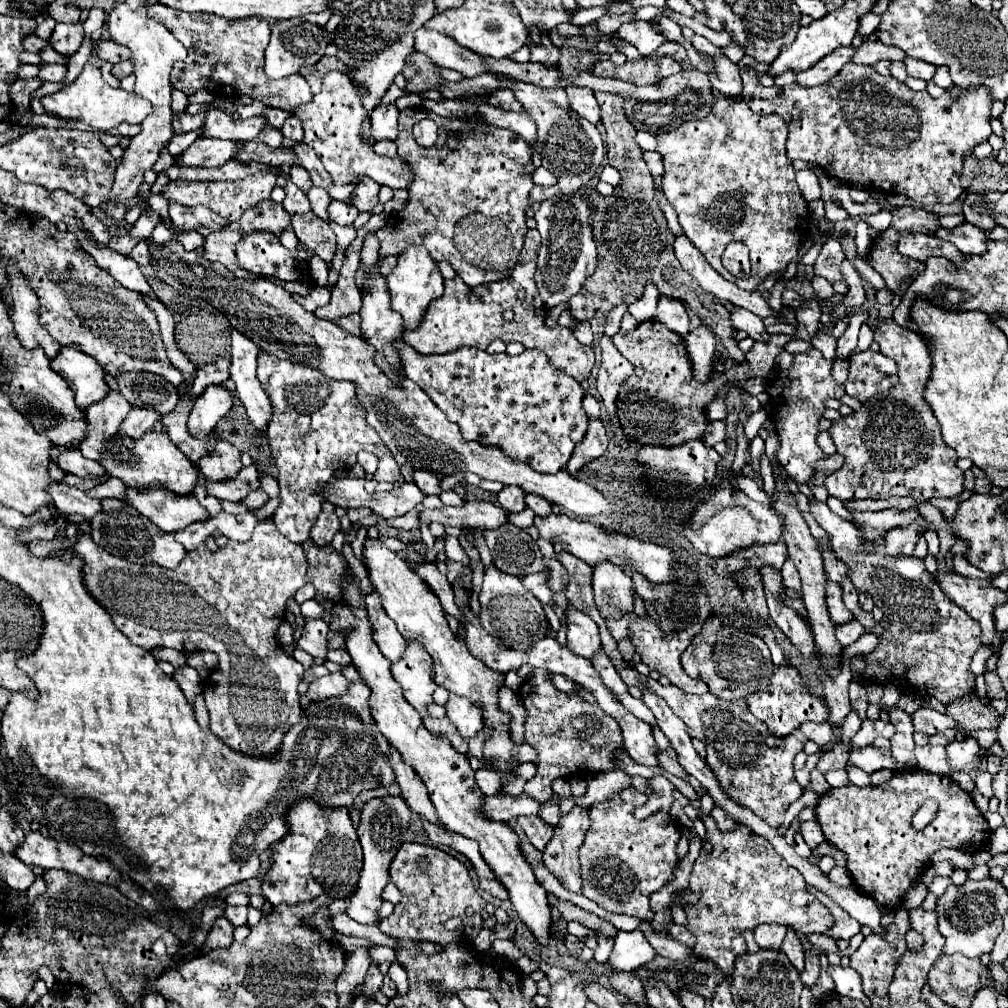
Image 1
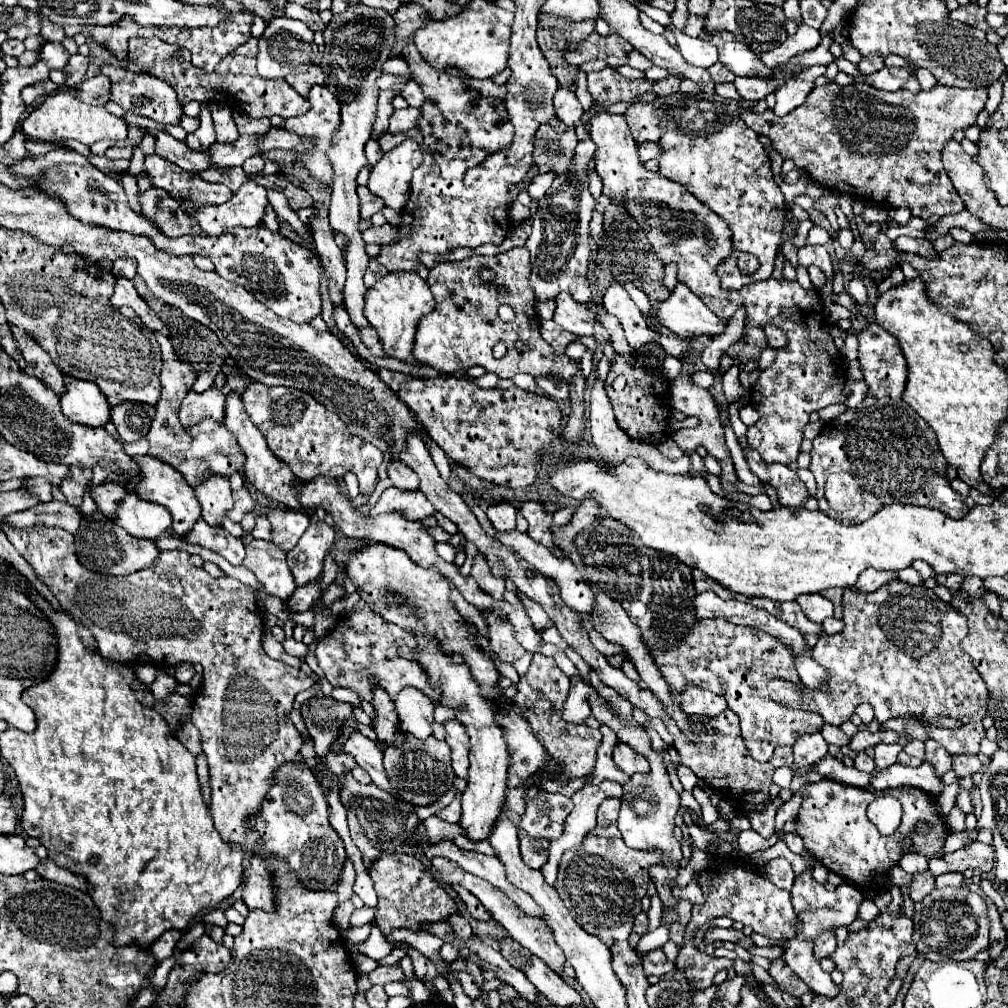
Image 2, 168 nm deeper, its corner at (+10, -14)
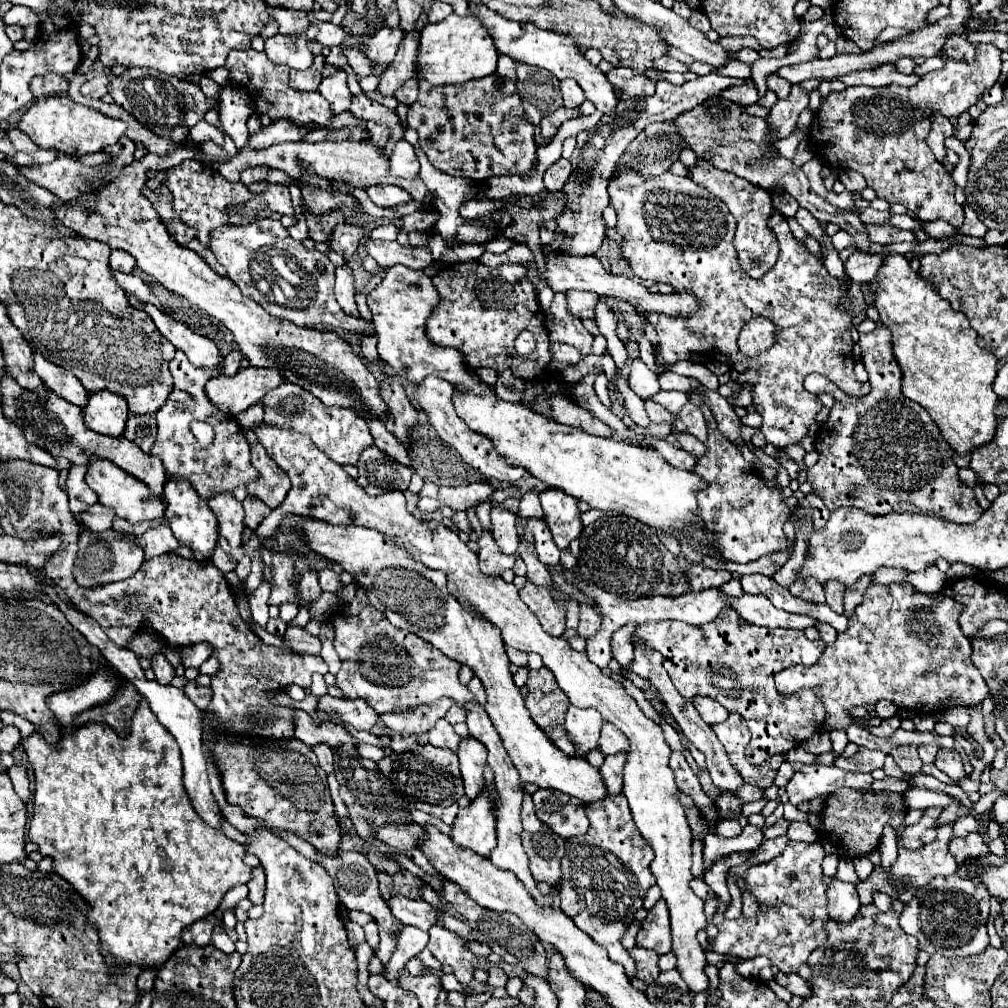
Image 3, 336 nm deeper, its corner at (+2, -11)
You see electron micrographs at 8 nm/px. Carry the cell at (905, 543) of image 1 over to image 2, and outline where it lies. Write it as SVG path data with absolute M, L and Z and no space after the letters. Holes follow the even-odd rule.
M867 568L865 572L861 572L857 588L865 590L865 592L873 592L879 586L883 586L883 584L887 584L887 582L891 582L895 578L897 578L895 570L873 570L873 568Z

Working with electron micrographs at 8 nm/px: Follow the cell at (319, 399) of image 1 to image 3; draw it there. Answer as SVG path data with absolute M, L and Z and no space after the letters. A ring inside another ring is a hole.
M289 381L271 389L261 401L265 403L265 417L263 417L265 423L309 435L311 441L317 445L317 449L339 465L357 463L361 451L367 445L373 445L369 427L365 427L365 421L355 411L343 407L327 407L315 395Z

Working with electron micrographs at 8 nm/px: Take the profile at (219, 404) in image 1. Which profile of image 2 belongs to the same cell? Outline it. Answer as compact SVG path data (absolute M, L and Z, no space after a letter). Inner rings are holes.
M237 376L237 378L227 378L223 388L209 388L209 390L205 390L201 394L191 390L185 396L185 400L181 404L181 410L179 410L179 420L181 420L183 428L199 424L203 418L211 418L215 422L223 422L227 394L231 390L243 392L247 384L249 384L249 380L245 380L243 376Z

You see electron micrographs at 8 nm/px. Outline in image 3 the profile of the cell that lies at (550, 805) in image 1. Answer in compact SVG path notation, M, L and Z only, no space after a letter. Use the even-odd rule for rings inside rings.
M537 789L533 793L533 803L539 821L559 837L571 839L587 833L589 819L585 815L585 805L577 797L553 789Z

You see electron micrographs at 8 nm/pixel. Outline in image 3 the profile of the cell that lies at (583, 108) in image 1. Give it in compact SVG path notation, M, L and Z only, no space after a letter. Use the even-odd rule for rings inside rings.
M565 79L565 81L559 83L559 87L561 87L561 95L563 95L563 105L565 107L579 107L583 103L585 95L583 95L581 87L577 85L577 81Z

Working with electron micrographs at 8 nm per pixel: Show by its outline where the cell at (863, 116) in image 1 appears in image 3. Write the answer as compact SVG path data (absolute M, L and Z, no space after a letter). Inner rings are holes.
M989 43L977 45L977 57L975 63L955 61L947 59L943 69L931 71L915 87L899 87L899 85L887 85L887 87L847 87L841 93L829 93L825 101L821 101L819 111L815 111L813 123L811 123L811 143L813 151L821 157L837 157L839 165L845 169L853 169L861 173L867 181L867 185L877 193L877 197L889 201L889 203L901 203L909 211L913 211L921 221L937 221L943 219L951 223L955 229L963 225L963 207L955 201L955 183L947 175L945 167L935 159L933 151L925 143L925 135L929 133L931 121L929 113L931 109L941 111L945 117L959 117L963 111L967 111L971 105L975 105L983 91L993 87L1001 73L1001 49Z

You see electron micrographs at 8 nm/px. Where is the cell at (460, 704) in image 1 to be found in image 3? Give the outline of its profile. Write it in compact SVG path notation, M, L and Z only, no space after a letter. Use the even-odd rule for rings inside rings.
M467 737L461 741L459 747L459 763L461 763L461 777L465 785L465 795L473 801L479 793L487 793L495 797L493 789L493 771L487 763L487 751L483 743L477 743L477 739Z

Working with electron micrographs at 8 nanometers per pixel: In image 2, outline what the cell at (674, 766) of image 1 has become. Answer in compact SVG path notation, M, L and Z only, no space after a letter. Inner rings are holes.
M619 742L619 744L615 746L613 760L615 760L615 764L617 764L623 772L627 772L629 776L631 776L631 774L649 774L649 772L651 772L647 758L641 756L641 754L637 754L631 746L627 746L627 744L623 744L623 742Z

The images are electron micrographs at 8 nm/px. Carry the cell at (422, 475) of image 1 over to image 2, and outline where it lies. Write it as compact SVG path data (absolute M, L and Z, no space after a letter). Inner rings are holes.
M403 462L387 464L387 470L389 470L389 478L391 478L391 482L393 482L395 488L405 490L405 492L419 490L419 478L417 478L417 474L409 466L405 466Z

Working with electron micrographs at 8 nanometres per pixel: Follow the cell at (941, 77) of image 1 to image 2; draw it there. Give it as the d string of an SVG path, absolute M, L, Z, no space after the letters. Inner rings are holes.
M917 70L915 76L917 76L919 84L921 84L921 90L931 90L933 86L937 86L937 80L929 70Z

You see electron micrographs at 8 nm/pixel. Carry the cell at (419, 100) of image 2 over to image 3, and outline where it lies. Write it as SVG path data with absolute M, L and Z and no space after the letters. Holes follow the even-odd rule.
M409 79L407 83L403 83L403 87L399 87L399 91L395 93L395 99L399 103L405 103L405 105L411 105L415 103L417 99L417 93L419 93L419 87L417 87L417 79Z

